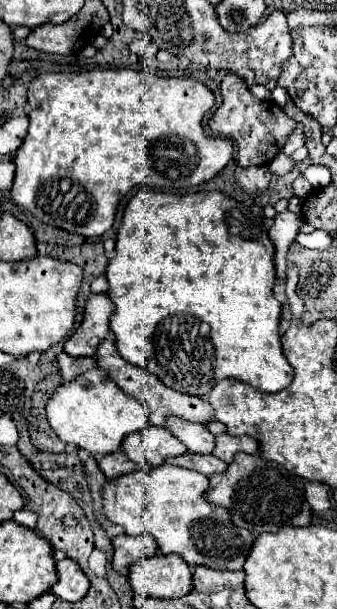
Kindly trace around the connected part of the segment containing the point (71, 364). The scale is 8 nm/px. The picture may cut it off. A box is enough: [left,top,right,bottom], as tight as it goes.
[57,352,97,382]

